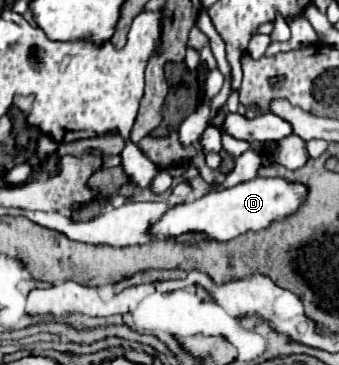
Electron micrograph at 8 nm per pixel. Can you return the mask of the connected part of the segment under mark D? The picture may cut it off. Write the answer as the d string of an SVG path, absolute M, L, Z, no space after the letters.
M253 178L223 192L209 192L199 200L183 202L169 208L155 224L149 226L149 232L155 240L169 240L183 234L205 234L211 240L227 242L237 238L239 234L261 230L273 220L281 220L293 214L301 206L305 194L305 186L297 182L287 182L283 178Z

